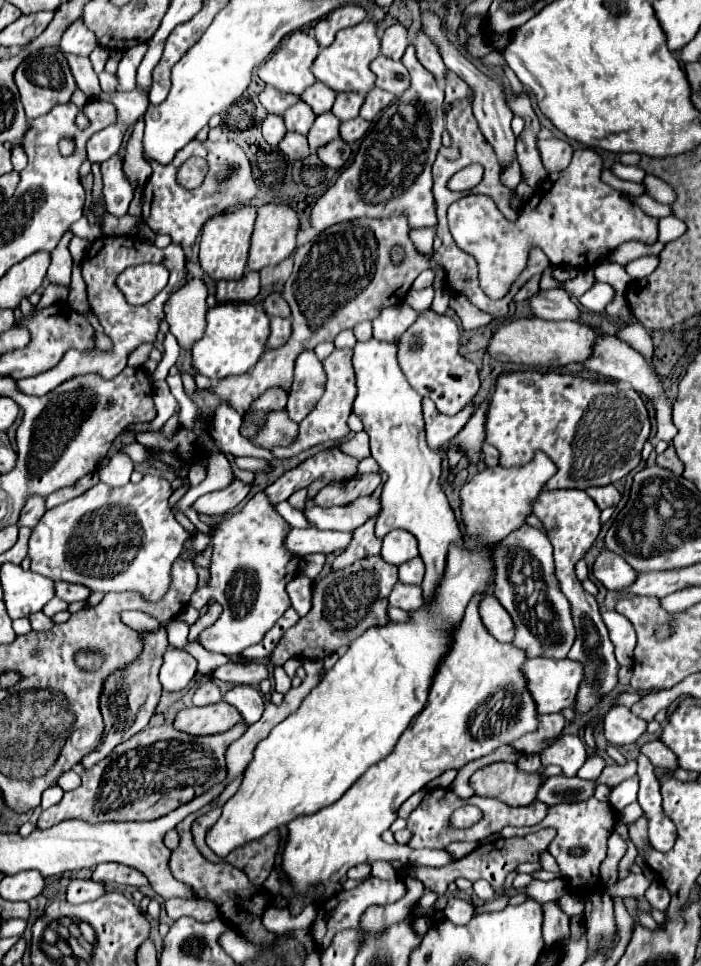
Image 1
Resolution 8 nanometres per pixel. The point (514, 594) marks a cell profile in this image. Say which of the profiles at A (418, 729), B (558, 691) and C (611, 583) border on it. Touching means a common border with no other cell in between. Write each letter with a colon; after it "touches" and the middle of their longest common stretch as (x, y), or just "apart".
A: touches (521, 649)
B: touches (549, 657)
C: apart

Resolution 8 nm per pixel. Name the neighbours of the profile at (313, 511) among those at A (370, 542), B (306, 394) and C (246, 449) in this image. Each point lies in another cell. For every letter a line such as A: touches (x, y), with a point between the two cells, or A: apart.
A: touches (362, 524)
B: apart
C: apart

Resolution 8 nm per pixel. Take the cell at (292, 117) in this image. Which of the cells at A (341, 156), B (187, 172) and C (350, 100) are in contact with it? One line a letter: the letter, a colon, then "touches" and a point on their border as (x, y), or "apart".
A: apart
B: apart
C: apart

